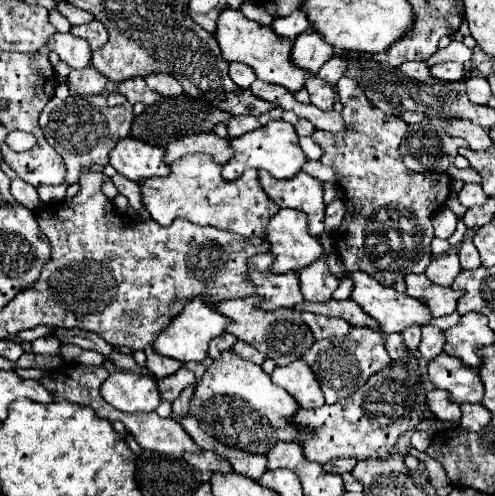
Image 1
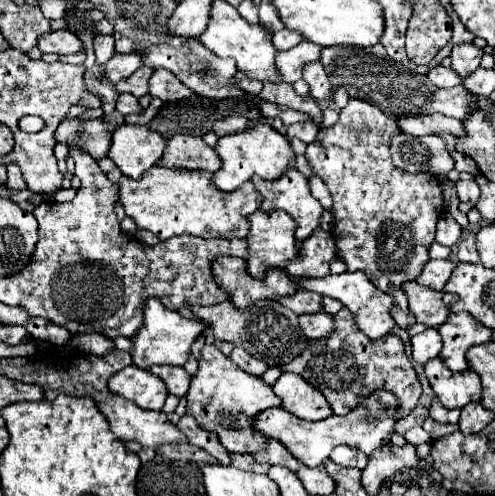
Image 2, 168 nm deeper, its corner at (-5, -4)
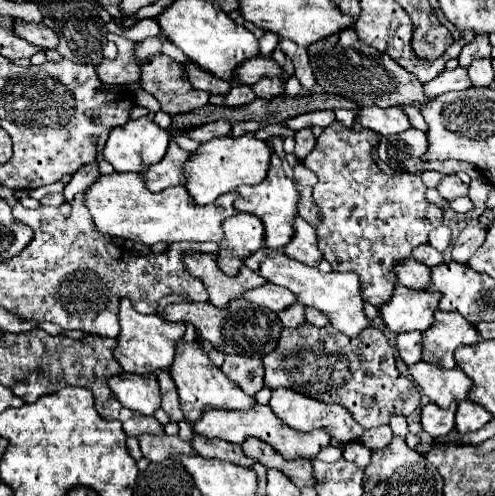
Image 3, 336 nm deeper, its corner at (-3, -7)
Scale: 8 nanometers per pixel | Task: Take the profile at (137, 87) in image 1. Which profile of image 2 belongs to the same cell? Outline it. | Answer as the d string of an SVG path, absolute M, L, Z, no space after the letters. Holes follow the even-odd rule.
M141 67L141 69L137 69L131 77L127 77L125 81L119 81L119 83L115 85L115 89L117 89L119 93L131 93L131 95L135 95L135 97L143 97L143 95L149 93L147 83L149 83L151 73L153 73L151 67Z

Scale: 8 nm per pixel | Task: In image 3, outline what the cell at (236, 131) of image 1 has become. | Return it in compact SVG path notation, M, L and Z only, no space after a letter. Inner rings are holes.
M217 120L217 122L207 122L199 128L191 128L191 132L183 132L185 136L197 140L197 142L207 142L211 138L221 138L231 134L231 124L227 120Z

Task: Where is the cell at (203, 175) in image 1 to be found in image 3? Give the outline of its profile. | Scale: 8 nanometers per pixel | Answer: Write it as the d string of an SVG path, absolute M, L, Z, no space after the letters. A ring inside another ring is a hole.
M107 174L99 176L85 190L85 204L91 212L93 224L97 232L111 236L133 240L145 246L153 246L157 242L221 242L223 230L221 222L229 216L235 216L233 208L235 192L219 196L215 202L207 206L197 206L183 186L173 186L161 192L149 192L145 188L141 174Z

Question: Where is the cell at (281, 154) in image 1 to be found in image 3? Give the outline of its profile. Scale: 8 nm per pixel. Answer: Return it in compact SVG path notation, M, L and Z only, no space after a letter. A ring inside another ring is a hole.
M251 134L233 138L215 138L205 144L201 144L195 152L191 152L191 160L183 164L183 174L185 174L185 188L189 196L193 198L195 204L205 206L211 204L215 198L219 198L225 192L233 192L241 184L259 184L267 176L269 168L269 158L271 158L271 146L263 140L253 138Z

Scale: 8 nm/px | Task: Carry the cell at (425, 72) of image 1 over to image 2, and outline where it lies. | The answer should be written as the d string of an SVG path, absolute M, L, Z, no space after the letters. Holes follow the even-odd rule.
M437 65L437 67L429 69L427 77L429 77L429 81L431 81L433 85L437 85L437 87L449 89L449 87L459 85L459 77L457 77L457 73L455 73L451 67L441 67L441 65Z

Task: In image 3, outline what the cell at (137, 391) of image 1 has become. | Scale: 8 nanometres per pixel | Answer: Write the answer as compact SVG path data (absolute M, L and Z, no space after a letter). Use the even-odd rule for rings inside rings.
M123 372L109 380L109 388L123 406L141 414L153 414L161 406L161 392L155 376Z

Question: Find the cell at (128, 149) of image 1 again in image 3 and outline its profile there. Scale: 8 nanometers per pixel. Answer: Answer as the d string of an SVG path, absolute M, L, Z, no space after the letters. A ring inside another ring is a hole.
M143 116L143 118L129 120L127 124L113 128L105 142L103 156L107 162L113 164L117 172L143 172L145 166L155 164L165 156L167 144L169 144L169 132L157 126L151 118Z

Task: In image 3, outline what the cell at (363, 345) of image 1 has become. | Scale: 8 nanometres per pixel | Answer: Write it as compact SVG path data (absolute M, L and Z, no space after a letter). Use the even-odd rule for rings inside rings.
M301 324L299 328L283 330L279 348L263 356L263 366L269 390L289 388L319 402L343 404L365 430L387 424L393 414L409 416L419 408L415 382L399 374L393 346L381 330L371 326L353 338L343 336L331 324L323 328Z

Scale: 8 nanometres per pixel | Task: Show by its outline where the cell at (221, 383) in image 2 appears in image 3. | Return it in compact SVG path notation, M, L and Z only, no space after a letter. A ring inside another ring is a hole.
M179 340L179 346L175 346L175 358L169 368L169 374L177 386L179 404L187 422L199 420L199 416L211 408L247 410L247 408L253 408L255 404L253 396L247 396L243 390L239 390L239 386L235 386L217 366L211 364L207 352L201 348L199 342Z

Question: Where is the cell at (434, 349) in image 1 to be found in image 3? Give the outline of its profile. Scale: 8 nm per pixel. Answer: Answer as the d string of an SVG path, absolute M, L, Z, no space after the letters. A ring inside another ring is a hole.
M405 332L397 334L397 350L399 358L411 366L421 360L421 332Z

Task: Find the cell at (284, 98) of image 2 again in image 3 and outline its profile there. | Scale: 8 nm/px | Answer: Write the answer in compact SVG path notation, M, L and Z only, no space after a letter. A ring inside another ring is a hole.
M263 78L263 80L257 80L255 86L251 86L251 88L259 98L271 100L273 96L277 96L285 90L285 84L279 78Z

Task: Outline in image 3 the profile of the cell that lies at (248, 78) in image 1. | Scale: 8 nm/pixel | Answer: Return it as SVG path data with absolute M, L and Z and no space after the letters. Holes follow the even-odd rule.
M235 84L233 90L225 96L211 96L211 104L215 106L225 106L225 108L239 108L245 104L251 104L255 100L255 92L247 84Z

